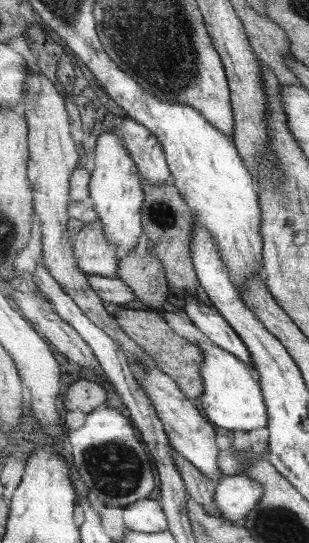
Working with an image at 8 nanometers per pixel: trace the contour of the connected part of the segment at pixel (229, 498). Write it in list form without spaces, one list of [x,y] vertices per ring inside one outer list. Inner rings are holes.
[[[246,474],[222,476],[216,482],[215,500],[228,521],[246,522],[264,495],[263,485]]]

